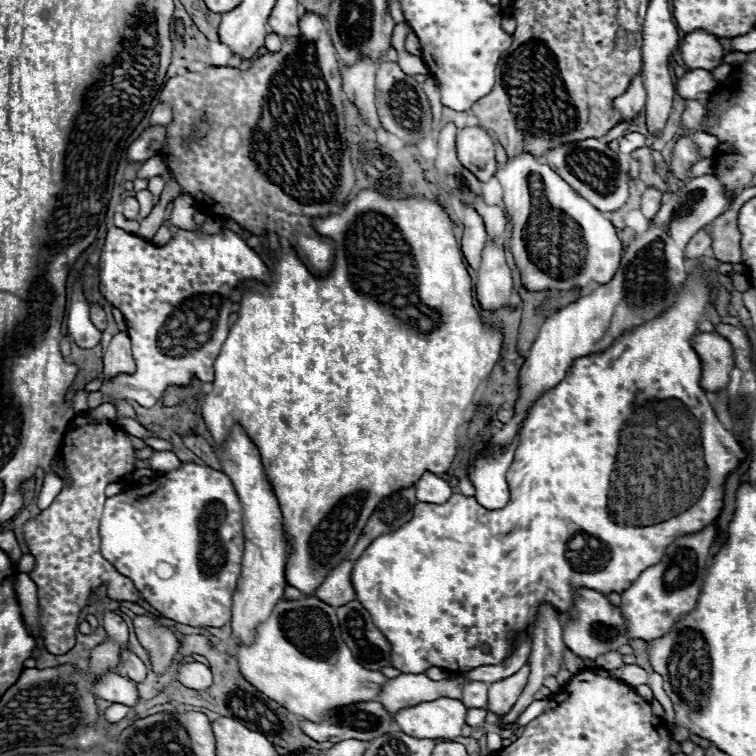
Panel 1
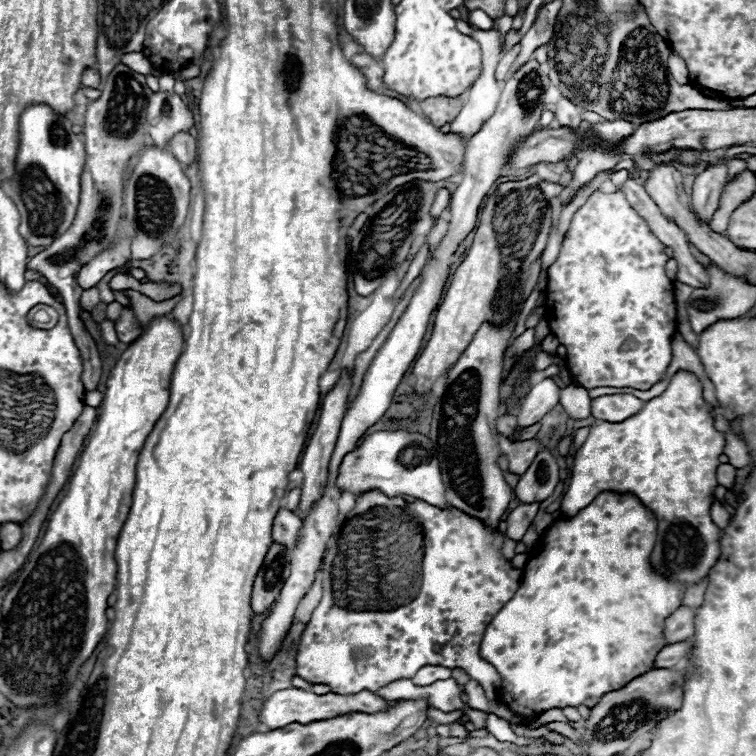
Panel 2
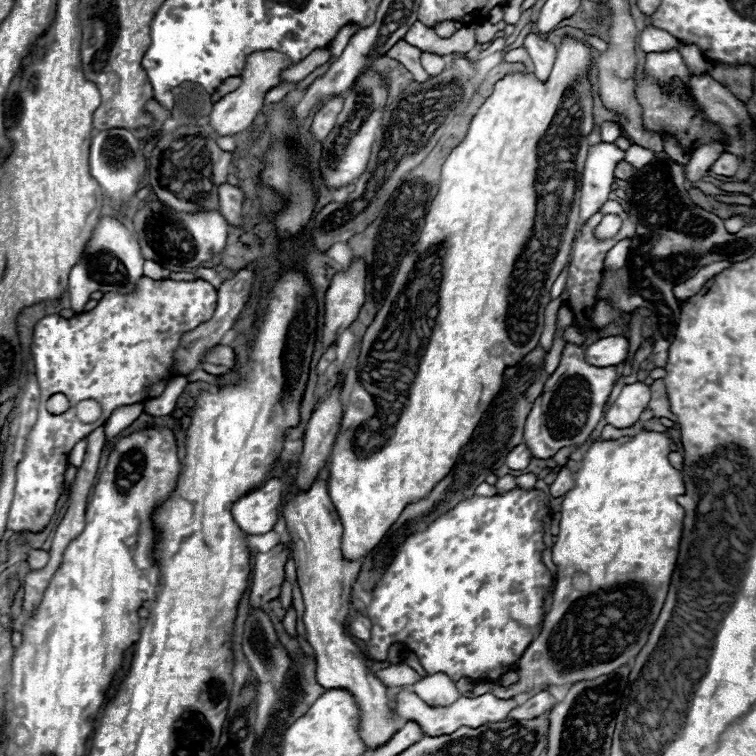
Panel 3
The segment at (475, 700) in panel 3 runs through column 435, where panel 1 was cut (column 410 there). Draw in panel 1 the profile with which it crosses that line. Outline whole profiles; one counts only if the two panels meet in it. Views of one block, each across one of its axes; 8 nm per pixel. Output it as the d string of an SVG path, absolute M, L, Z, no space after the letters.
M440 698L434 702L402 708L394 714L400 730L412 738L454 740L462 736L466 706L460 700Z

